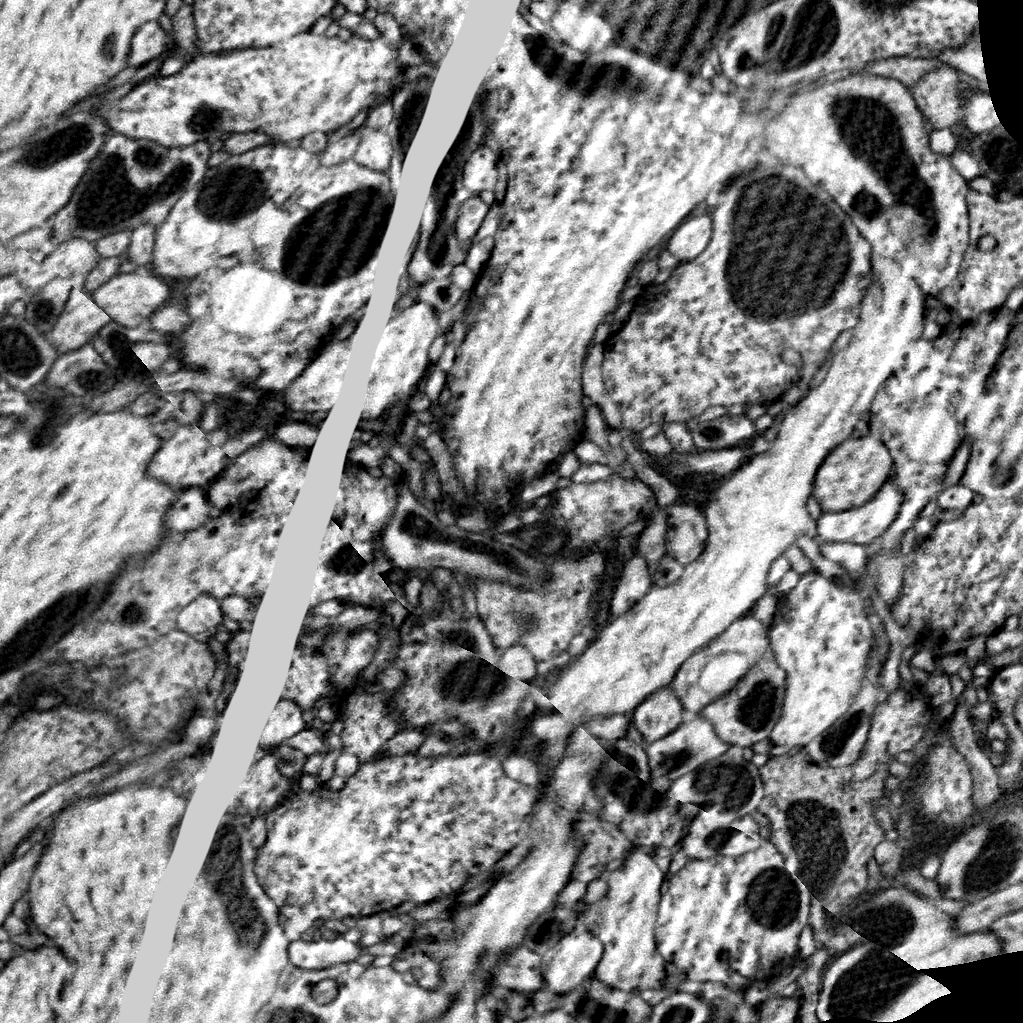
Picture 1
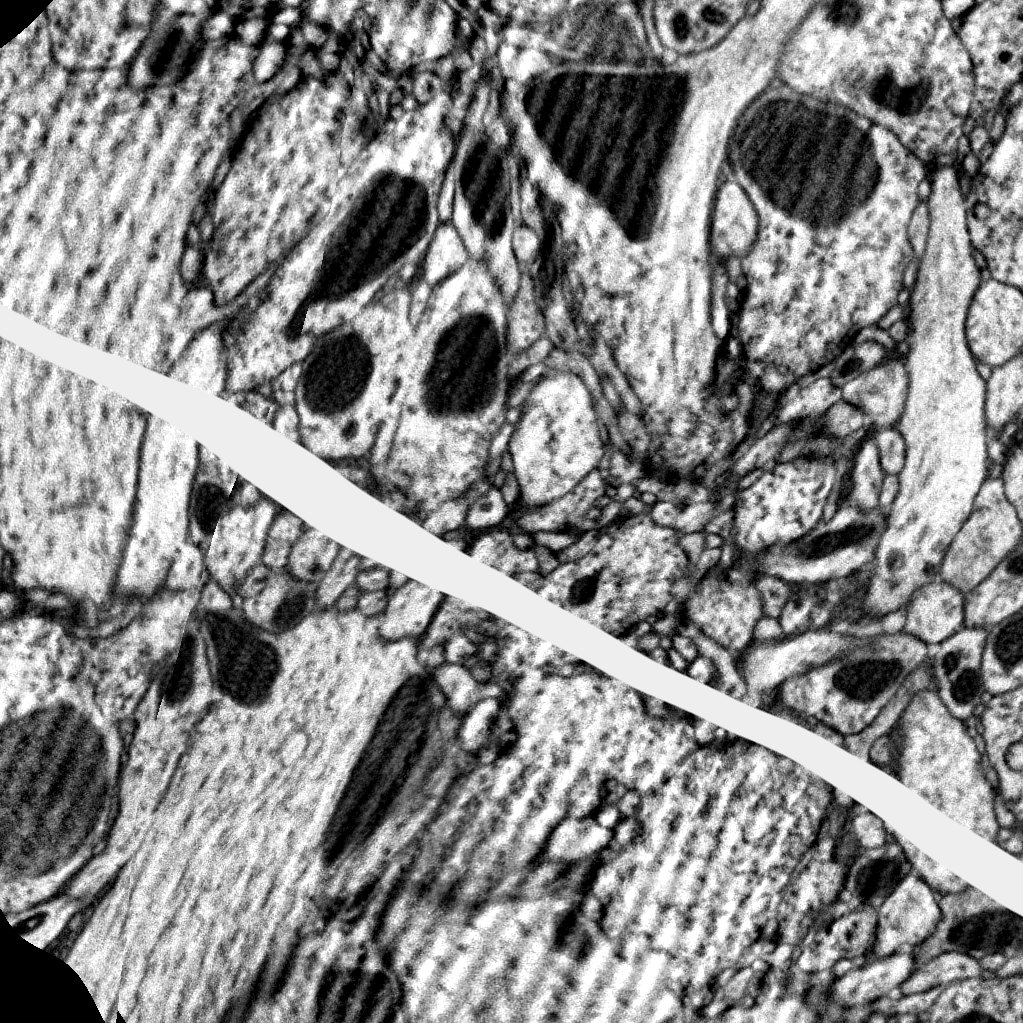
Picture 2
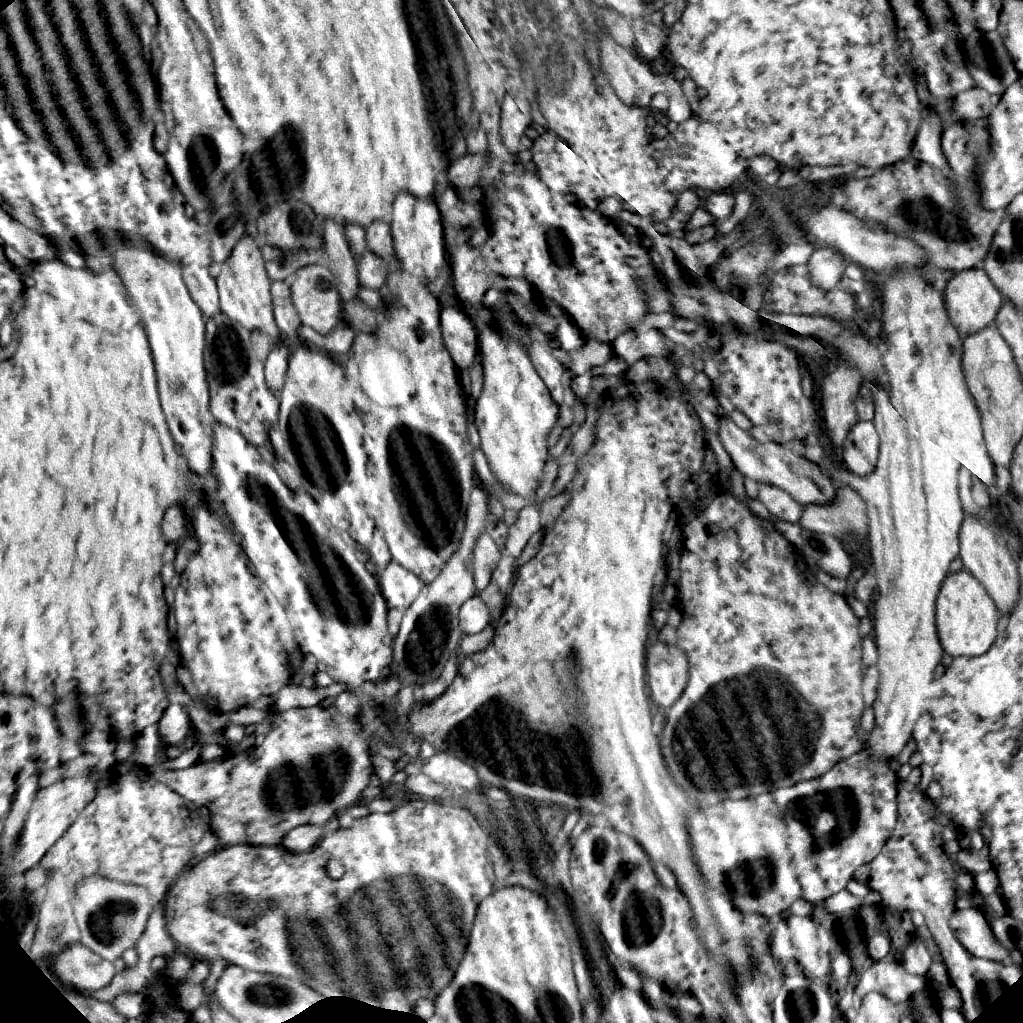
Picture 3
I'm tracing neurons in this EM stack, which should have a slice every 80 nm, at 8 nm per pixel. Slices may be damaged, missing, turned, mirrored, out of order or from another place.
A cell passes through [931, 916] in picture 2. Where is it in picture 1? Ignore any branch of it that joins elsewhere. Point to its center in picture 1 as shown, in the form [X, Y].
[562, 967]

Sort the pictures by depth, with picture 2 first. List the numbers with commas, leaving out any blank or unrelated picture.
2, 3, 1

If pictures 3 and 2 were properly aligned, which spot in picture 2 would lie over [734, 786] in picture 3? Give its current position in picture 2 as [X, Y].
[806, 107]

